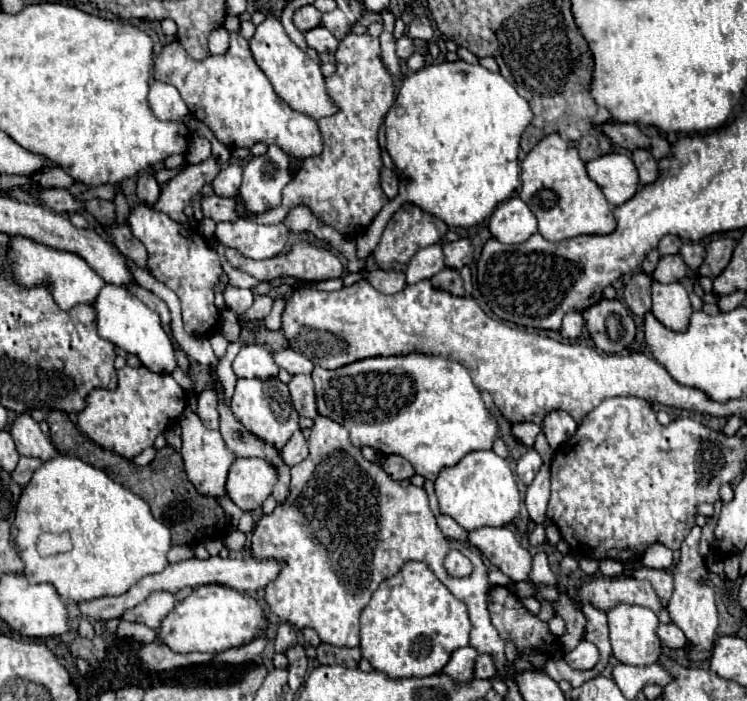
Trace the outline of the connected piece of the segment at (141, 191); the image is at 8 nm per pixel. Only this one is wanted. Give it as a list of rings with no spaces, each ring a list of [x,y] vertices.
[[[148,172],[140,174],[136,194],[138,194],[138,198],[140,198],[144,204],[154,206],[154,204],[158,202],[158,196],[160,196],[160,186],[158,186],[158,182],[154,180],[154,176],[150,176]]]

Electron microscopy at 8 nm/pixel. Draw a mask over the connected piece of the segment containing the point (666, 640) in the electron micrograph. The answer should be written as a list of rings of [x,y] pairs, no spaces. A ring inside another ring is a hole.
[[[670,622],[670,624],[660,624],[660,626],[656,628],[656,634],[658,634],[660,642],[662,642],[664,646],[672,648],[672,650],[686,646],[686,638],[684,638],[682,630],[680,630],[676,624],[672,624],[672,622]]]

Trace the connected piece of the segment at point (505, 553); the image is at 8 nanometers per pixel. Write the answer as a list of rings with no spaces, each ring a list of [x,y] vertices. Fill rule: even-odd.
[[[478,528],[468,534],[468,540],[510,580],[530,580],[532,554],[520,546],[510,528]]]

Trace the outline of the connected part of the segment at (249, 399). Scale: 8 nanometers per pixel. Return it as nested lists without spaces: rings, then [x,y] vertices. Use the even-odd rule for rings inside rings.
[[[240,378],[236,384],[236,392],[232,398],[232,412],[236,416],[236,420],[256,438],[268,442],[270,446],[274,446],[276,450],[282,450],[284,444],[292,438],[292,434],[296,430],[300,430],[298,426],[298,412],[290,400],[290,392],[288,386],[284,382],[280,382],[278,378],[268,378],[268,380],[246,380]]]

